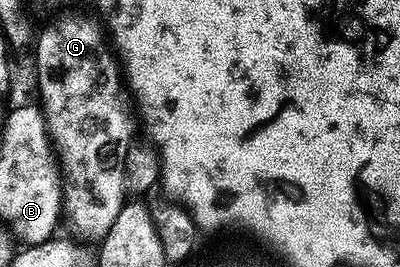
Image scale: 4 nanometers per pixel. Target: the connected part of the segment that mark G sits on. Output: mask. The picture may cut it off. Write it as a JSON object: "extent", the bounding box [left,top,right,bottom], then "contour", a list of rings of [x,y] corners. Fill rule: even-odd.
{"extent":[35,18,134,244],"contour":[[[68,18],[65,22],[52,22],[41,34],[39,31],[35,46],[36,86],[40,89],[38,102],[44,112],[44,123],[48,126],[48,137],[62,179],[62,218],[78,237],[96,244],[106,236],[110,224],[118,220],[118,212],[122,212],[126,201],[124,161],[134,138],[133,115],[124,111],[124,102],[120,99],[122,70],[106,41],[101,23],[96,20],[78,22]]]}

